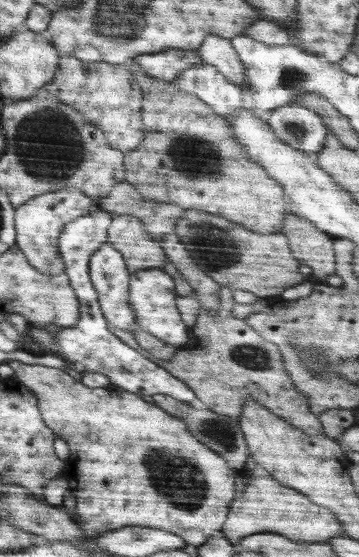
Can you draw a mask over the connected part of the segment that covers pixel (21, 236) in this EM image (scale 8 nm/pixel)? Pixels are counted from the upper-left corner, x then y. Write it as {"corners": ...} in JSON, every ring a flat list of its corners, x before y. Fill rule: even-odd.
{"corners":[[77,188,58,189,41,196,31,198,16,208,16,248,25,254,25,258,42,274,56,276,65,272,65,260,62,260,60,238,70,222,89,213,93,199]]}

